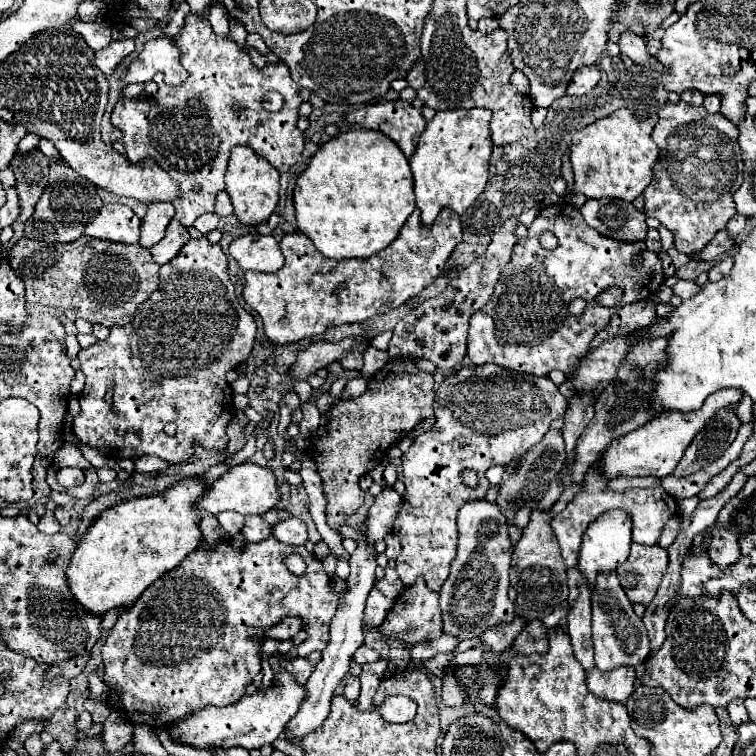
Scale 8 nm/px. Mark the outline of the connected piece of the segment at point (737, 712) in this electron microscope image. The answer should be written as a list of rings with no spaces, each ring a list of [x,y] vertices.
[[[733,700],[733,702],[727,706],[727,710],[729,710],[731,722],[733,722],[735,726],[741,726],[741,724],[745,724],[745,722],[749,720],[749,716],[747,716],[747,710],[745,710],[745,704],[743,704],[743,700]]]

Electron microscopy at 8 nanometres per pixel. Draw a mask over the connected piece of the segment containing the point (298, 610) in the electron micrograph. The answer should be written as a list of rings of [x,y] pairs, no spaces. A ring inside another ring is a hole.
[[[267,538],[267,540],[259,542],[259,544],[245,544],[245,548],[233,548],[229,542],[219,544],[213,552],[203,550],[203,548],[197,548],[177,568],[173,568],[171,572],[167,572],[165,576],[161,576],[157,582],[153,582],[139,596],[139,600],[129,610],[125,610],[125,614],[119,616],[119,620],[111,628],[111,634],[109,634],[109,638],[107,638],[107,642],[105,642],[105,646],[103,646],[101,652],[103,652],[103,664],[105,664],[105,682],[121,688],[121,704],[123,704],[123,710],[127,712],[127,716],[129,716],[129,720],[133,724],[147,724],[151,728],[167,728],[169,724],[173,724],[179,718],[185,718],[193,710],[199,710],[199,708],[205,708],[205,706],[229,706],[229,704],[237,702],[245,694],[245,688],[253,682],[255,674],[261,670],[261,644],[255,642],[253,636],[263,638],[265,636],[265,630],[269,630],[273,624],[281,622],[285,616],[297,616],[297,618],[301,618],[303,630],[307,632],[305,642],[299,646],[299,656],[301,658],[307,658],[313,650],[323,650],[325,648],[325,644],[329,642],[329,620],[331,620],[331,616],[333,616],[333,612],[337,608],[339,598],[333,592],[329,574],[323,570],[321,562],[317,558],[313,558],[311,552],[305,550],[307,572],[303,576],[295,576],[295,574],[291,574],[285,568],[283,558],[287,554],[291,554],[293,550],[295,550],[293,546],[287,546],[287,544],[283,544],[283,542],[275,540],[275,538]]]

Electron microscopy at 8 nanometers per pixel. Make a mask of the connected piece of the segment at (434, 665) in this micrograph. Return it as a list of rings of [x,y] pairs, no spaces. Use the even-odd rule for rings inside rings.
[[[449,652],[449,654],[437,654],[433,660],[425,662],[425,668],[427,668],[427,672],[431,672],[433,676],[443,678],[443,666],[449,664],[451,658],[453,658],[453,652]]]

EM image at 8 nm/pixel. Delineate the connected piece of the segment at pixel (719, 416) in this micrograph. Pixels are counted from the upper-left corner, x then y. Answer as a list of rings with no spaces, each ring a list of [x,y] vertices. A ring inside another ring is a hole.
[[[731,406],[719,408],[713,420],[709,420],[709,424],[705,424],[705,428],[693,438],[693,444],[689,444],[689,448],[685,450],[673,476],[689,476],[715,462],[735,440],[739,426],[741,420]]]

